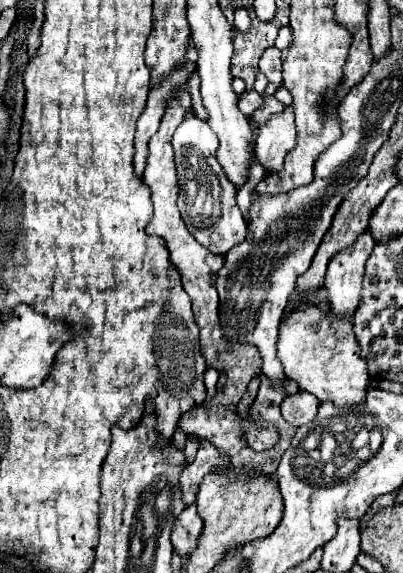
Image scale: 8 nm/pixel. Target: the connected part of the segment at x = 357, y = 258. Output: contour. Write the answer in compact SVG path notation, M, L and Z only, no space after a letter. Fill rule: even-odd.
M366 230L358 240L336 252L328 264L324 286L330 294L330 312L334 316L352 316L360 304L364 264L374 248L374 238Z

